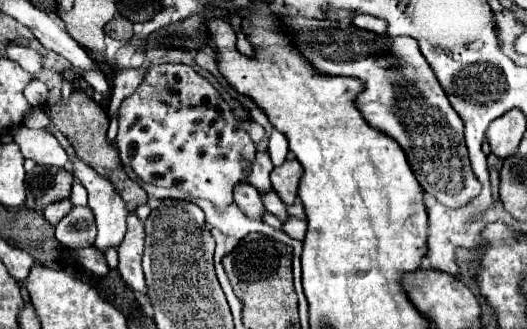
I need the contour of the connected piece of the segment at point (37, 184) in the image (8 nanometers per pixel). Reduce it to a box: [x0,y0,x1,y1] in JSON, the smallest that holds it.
[25,165,73,211]

